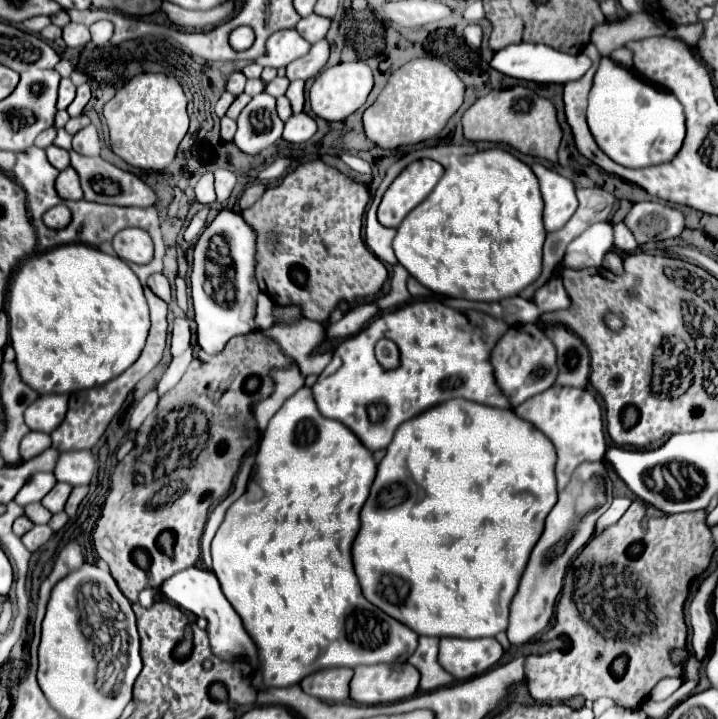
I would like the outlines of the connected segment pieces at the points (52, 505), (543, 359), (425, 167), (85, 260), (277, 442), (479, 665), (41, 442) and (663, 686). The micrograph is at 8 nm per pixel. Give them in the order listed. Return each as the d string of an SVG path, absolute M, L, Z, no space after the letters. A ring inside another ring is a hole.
M57 482L53 488L51 488L51 492L41 500L41 504L49 510L49 512L61 512L63 510L63 506L65 506L65 502L67 502L67 498L69 498L69 494L71 494L71 486L69 484L65 484L65 482Z
M523 324L523 326L511 326L503 338L495 344L491 352L491 366L495 370L495 382L501 388L501 392L509 398L511 408L517 408L527 398L547 390L557 376L557 364L555 364L555 346L553 342L543 334L539 324Z
M429 158L409 164L385 192L377 210L379 222L383 226L397 228L401 220L431 194L443 172L443 166Z
M63 244L57 246L45 254L39 256L31 256L31 260L27 260L27 264L23 264L23 268L17 270L11 288L9 288L9 306L7 306L7 316L9 316L9 336L11 336L11 346L15 348L15 362L19 368L19 374L23 378L25 384L29 384L33 390L37 390L39 394L67 394L67 392L77 392L77 390L85 390L85 388L93 388L99 384L105 384L109 380L113 380L115 376L119 376L121 372L125 372L141 354L147 334L149 334L149 304L145 300L145 292L143 292L143 284L137 280L137 274L123 262L119 260L119 256L111 256L101 252L95 246L89 244Z
M305 386L299 388L293 396L289 396L285 400L285 404L269 420L267 430L263 432L263 438L259 442L259 450L257 450L257 456L255 456L255 470L253 470L253 476L247 484L247 490L239 500L235 500L231 504L231 508L225 514L223 524L219 526L219 530L217 530L217 534L211 542L213 572L217 574L217 578L221 582L223 594L227 596L231 606L241 616L247 634L253 638L253 642L257 646L259 666L261 666L261 676L265 680L265 686L293 686L293 684L299 684L305 676L309 676L309 674L313 674L321 668L329 668L329 666L355 668L355 666L361 666L361 664L407 660L415 652L417 634L409 626L405 626L405 624L393 620L389 614L381 612L381 608L377 608L375 604L369 604L365 600L363 592L361 592L357 574L353 572L351 546L353 546L353 540L359 532L359 510L369 496L369 488L371 488L371 482L375 478L375 470L377 470L377 464L375 464L371 452L367 448L363 448L363 444L359 444L357 436L353 432L349 432L349 428L345 428L341 422L321 416L321 412L317 410L317 404L313 400L311 388L305 388Z
M441 638L439 642L439 664L455 680L469 680L487 672L501 654L503 648L495 638Z
M29 432L23 440L21 440L21 458L29 460L33 456L39 456L41 452L45 452L51 446L51 438L45 432Z
M665 678L665 680L661 680L657 686L655 686L655 690L651 692L651 700L655 700L655 702L661 702L661 700L665 700L665 698L669 698L679 686L681 686L681 678Z

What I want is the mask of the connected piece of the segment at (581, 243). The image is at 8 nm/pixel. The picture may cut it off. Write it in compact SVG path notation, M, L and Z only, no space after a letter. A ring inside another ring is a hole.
M609 220L597 222L567 246L563 266L567 268L601 266L603 256L611 250L613 250L613 224Z

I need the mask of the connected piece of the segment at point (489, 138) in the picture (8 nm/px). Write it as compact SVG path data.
M525 86L493 90L487 96L477 98L477 102L463 114L461 122L463 122L463 134L471 142L485 140L485 142L509 144L523 154L557 162L557 150L563 138L561 126L557 122L557 110L547 98L537 96L533 90Z

